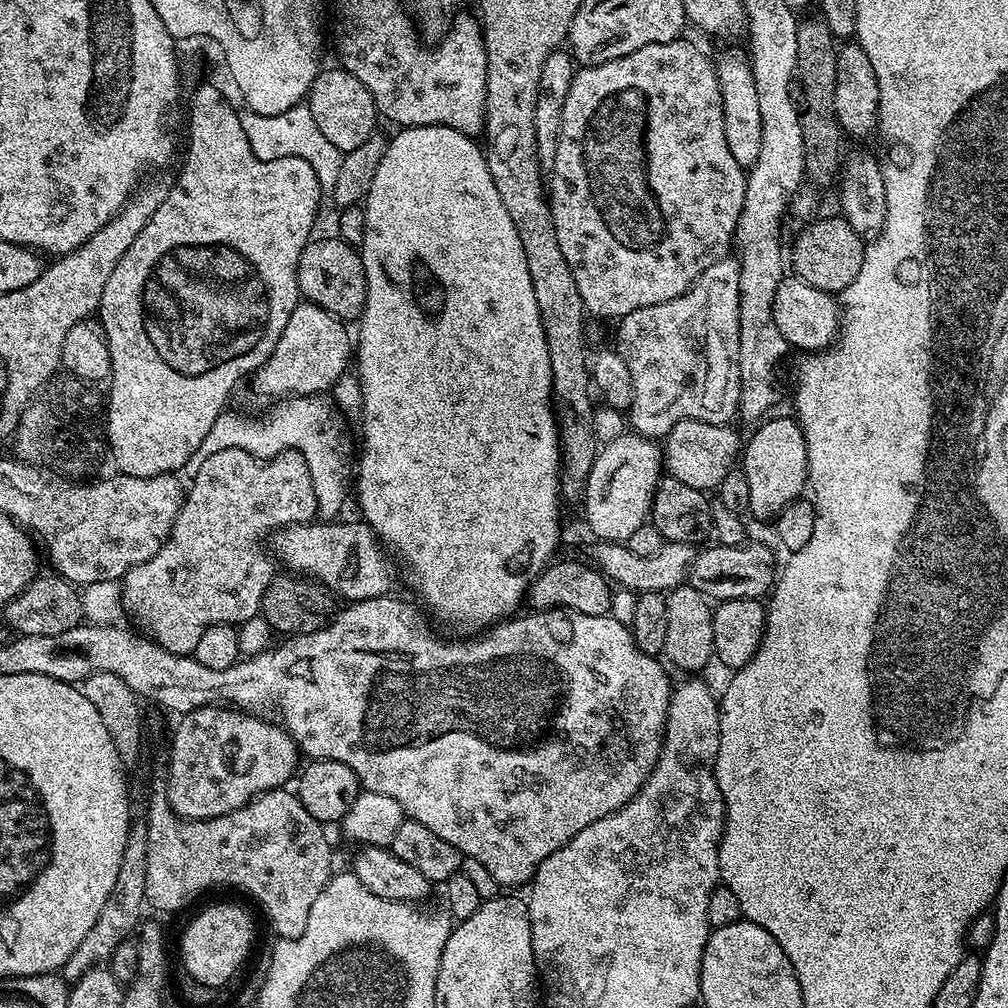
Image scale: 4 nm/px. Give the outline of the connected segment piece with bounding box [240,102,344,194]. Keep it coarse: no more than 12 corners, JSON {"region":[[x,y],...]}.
{"region":[[301,102],[282,114],[240,112],[259,160],[306,158],[321,193],[343,155]]}

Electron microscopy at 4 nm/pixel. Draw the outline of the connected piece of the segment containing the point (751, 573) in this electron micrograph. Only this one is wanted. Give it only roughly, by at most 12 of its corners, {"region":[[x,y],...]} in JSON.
{"region":[[764,544],[699,551],[690,582],[713,601],[754,600],[778,564]]}

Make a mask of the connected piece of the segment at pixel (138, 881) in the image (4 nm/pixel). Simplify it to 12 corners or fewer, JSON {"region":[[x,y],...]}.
{"region":[[148,821],[128,825],[118,878],[98,922],[70,954],[75,982],[111,961],[146,908]]}

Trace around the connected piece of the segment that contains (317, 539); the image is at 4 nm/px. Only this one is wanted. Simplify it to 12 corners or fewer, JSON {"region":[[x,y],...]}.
{"region":[[363,522],[285,524],[271,551],[344,602],[398,564]]}

